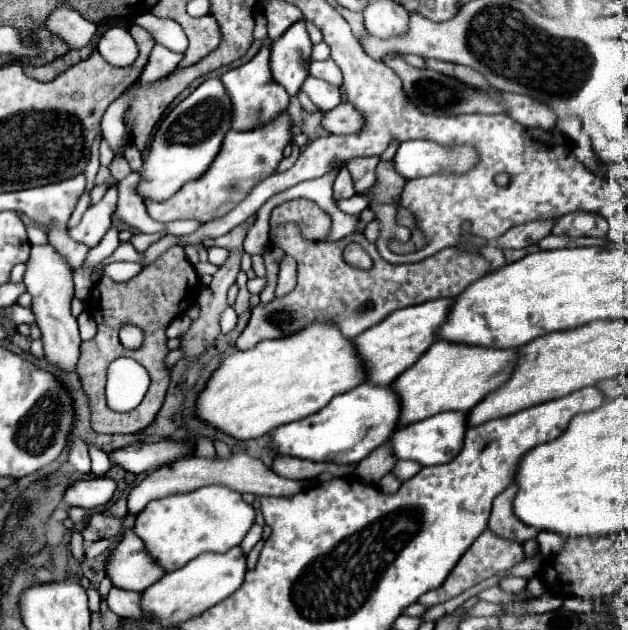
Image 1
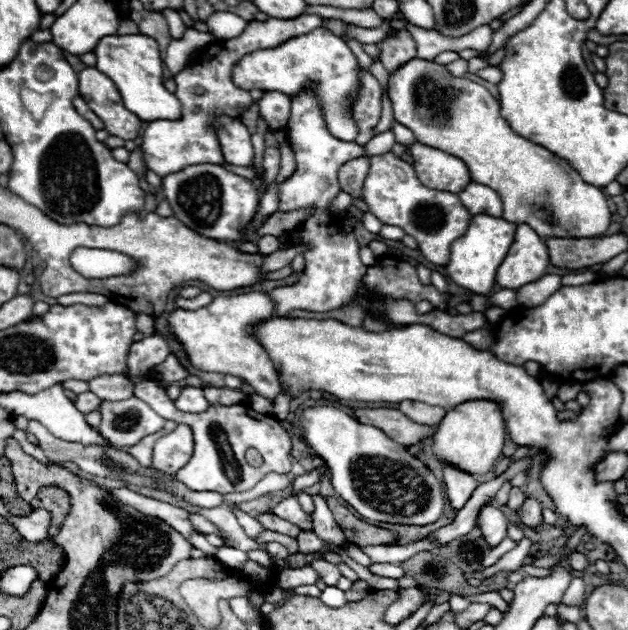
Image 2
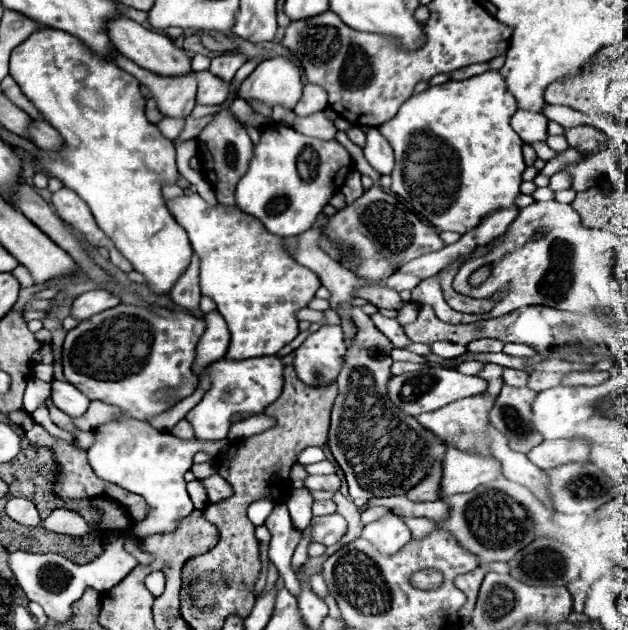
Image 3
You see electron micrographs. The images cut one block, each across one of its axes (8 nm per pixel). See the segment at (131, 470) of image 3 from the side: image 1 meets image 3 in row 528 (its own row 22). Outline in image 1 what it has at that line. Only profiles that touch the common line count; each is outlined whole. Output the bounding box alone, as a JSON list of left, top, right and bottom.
[134,12,188,52]

